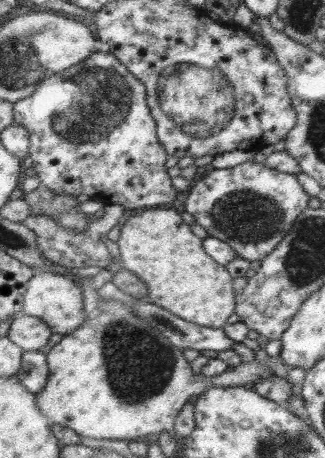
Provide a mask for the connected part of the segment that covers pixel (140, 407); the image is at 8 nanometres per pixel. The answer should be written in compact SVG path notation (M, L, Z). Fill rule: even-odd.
M101 299L95 314L87 317L82 326L63 336L58 344L46 352L49 375L40 392L34 393L41 414L57 427L67 427L79 436L96 440L143 440L151 434L174 433L174 422L185 403L210 387L250 387L259 379L274 373L259 360L241 362L215 377L196 374L185 360L183 350L173 347L168 339L145 323L128 305L119 300Z

